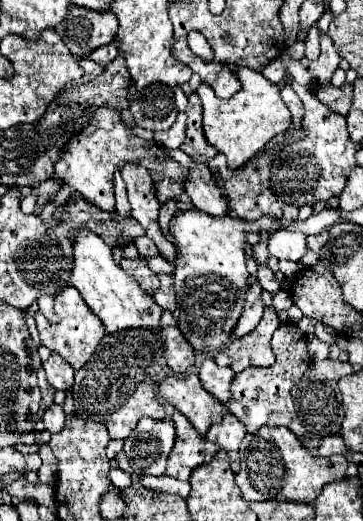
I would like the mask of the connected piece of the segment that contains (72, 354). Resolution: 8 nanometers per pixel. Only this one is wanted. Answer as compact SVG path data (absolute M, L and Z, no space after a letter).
M68 286L62 294L54 298L54 312L60 316L60 322L56 324L52 324L40 310L34 314L38 332L40 332L40 342L46 348L50 348L50 352L60 354L74 370L78 370L92 358L96 346L100 344L104 336L102 322L98 320L98 316L94 316L94 312L90 312L90 308L86 308L86 302L80 298L74 286Z

